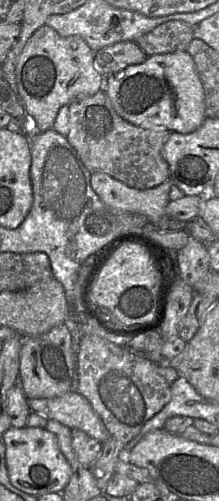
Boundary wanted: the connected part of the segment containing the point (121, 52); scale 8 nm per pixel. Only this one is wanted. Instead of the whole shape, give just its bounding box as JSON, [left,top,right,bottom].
[95,41,147,76]

